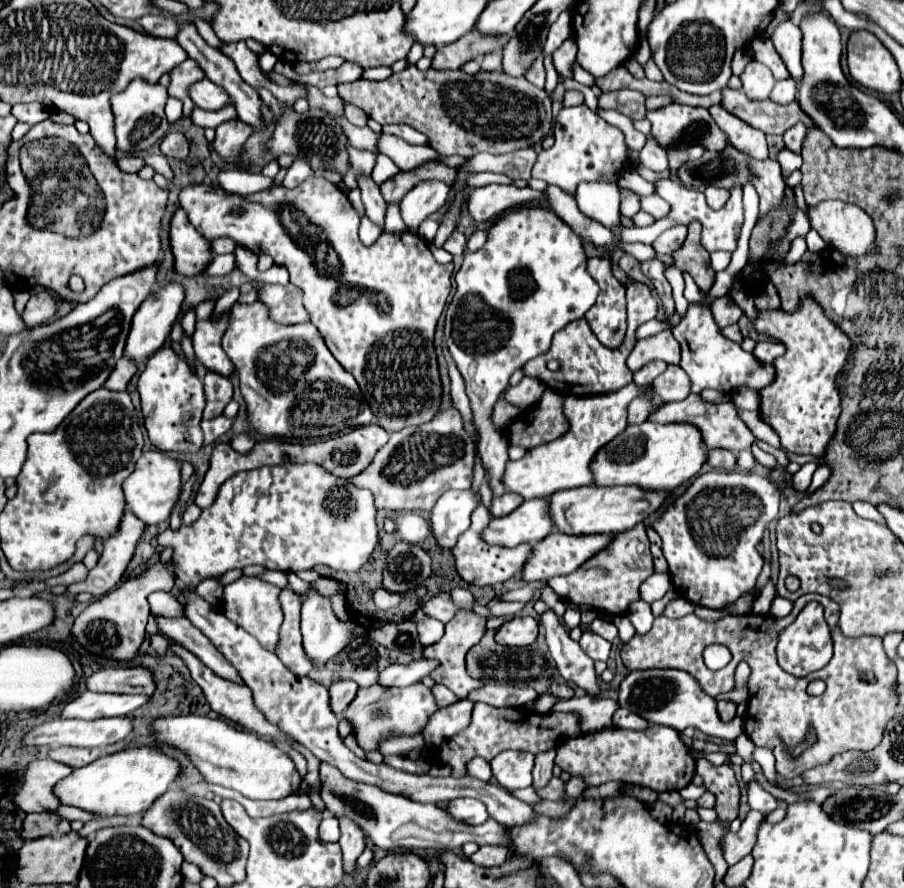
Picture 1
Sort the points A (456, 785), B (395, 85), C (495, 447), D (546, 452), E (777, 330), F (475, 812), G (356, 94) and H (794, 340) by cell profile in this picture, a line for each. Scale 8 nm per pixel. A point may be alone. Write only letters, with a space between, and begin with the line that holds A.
A
B G
C
D
E H
F

